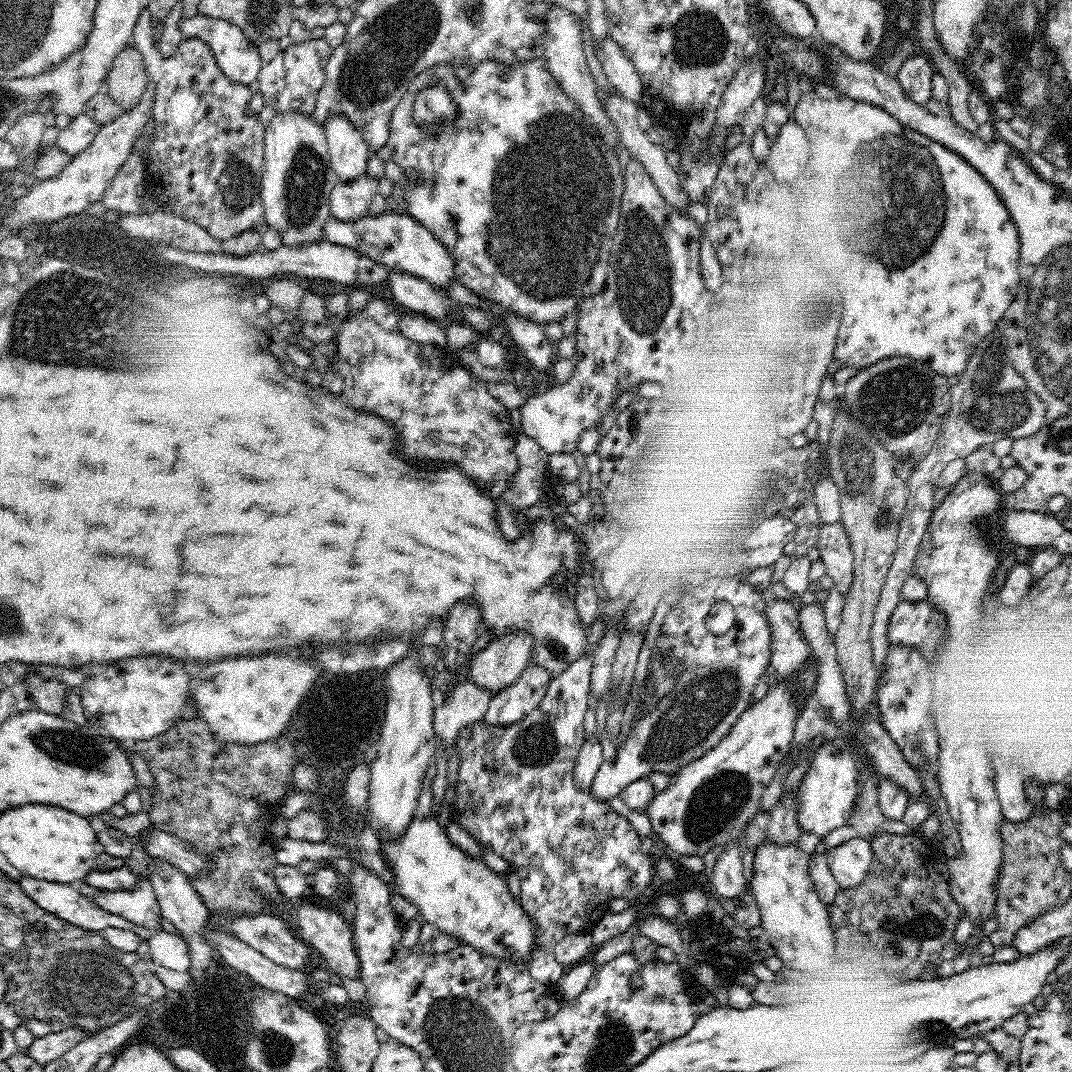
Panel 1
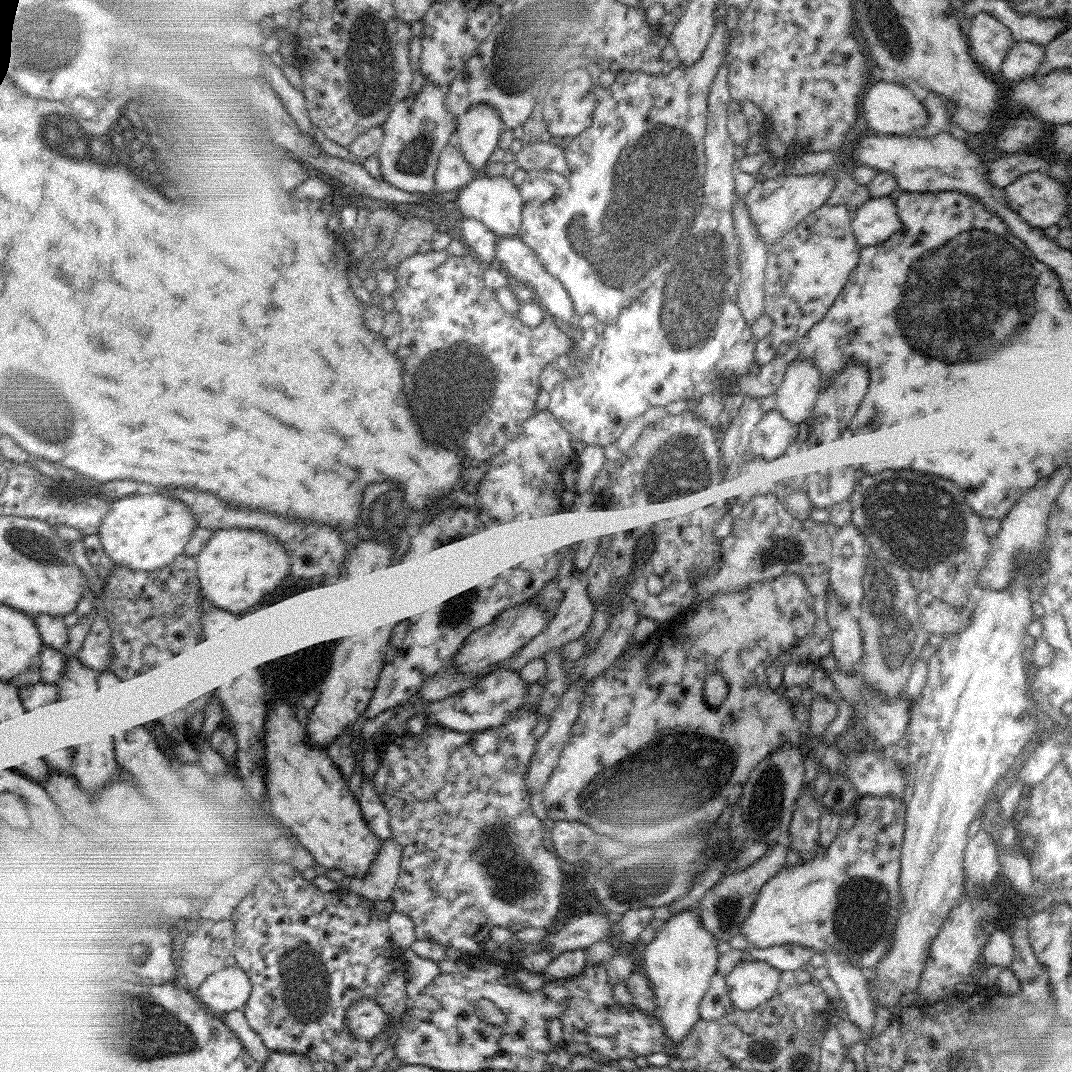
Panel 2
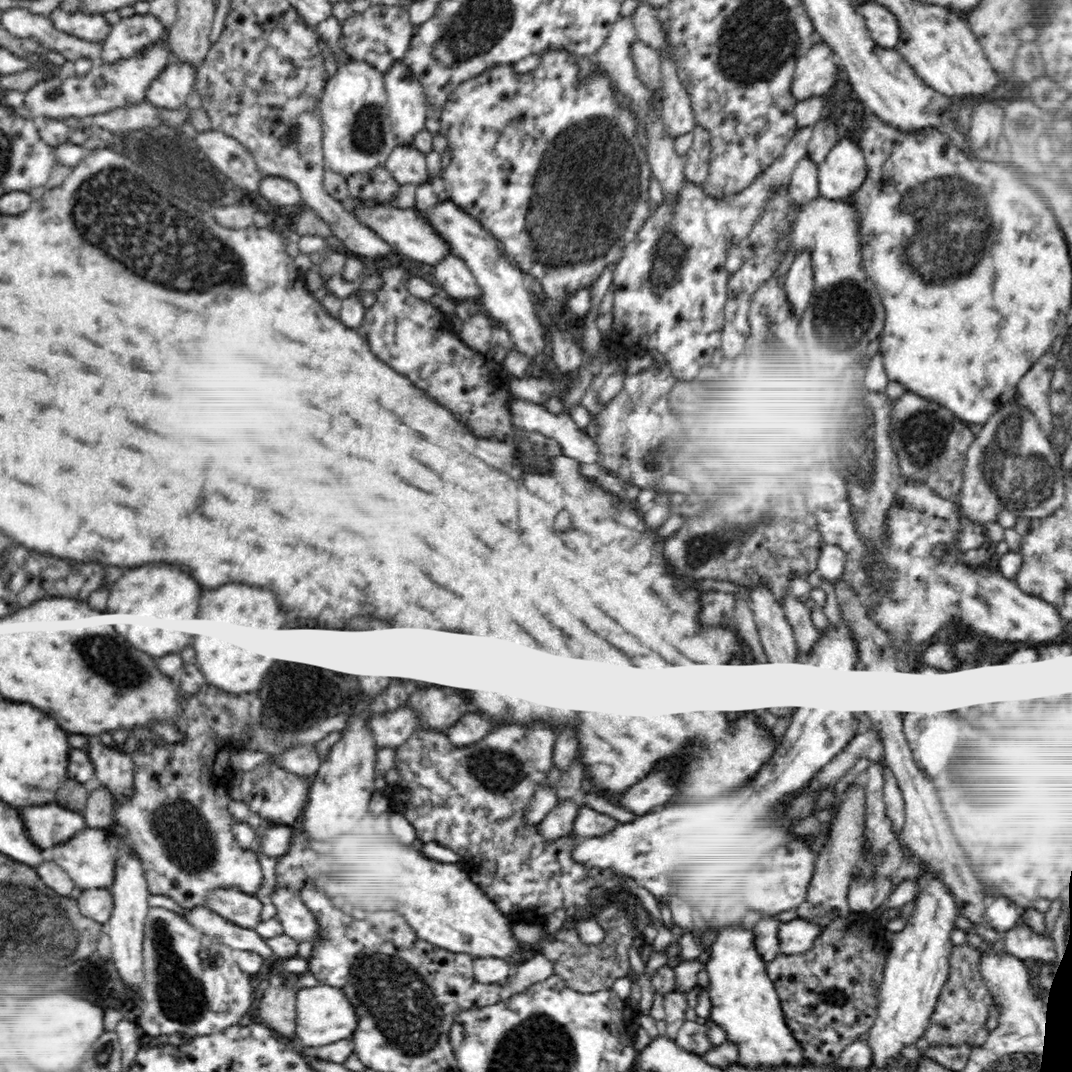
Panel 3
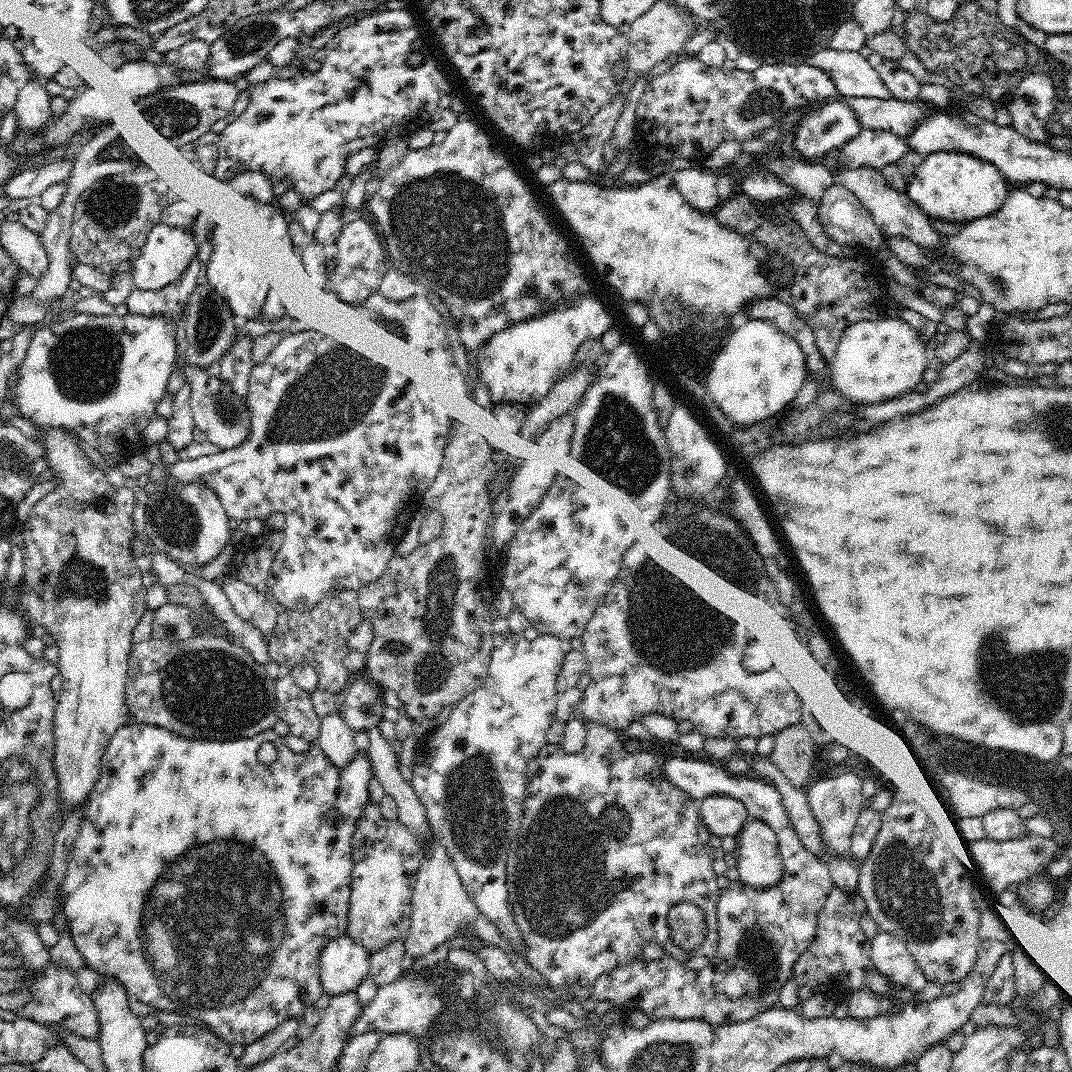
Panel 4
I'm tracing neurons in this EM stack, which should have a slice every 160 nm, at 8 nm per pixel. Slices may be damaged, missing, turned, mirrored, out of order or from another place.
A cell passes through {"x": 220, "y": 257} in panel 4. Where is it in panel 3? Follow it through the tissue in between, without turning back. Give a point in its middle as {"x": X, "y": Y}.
{"x": 745, "y": 1002}

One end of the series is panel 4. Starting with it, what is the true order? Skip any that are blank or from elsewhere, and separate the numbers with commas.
4, 2, 1, 3

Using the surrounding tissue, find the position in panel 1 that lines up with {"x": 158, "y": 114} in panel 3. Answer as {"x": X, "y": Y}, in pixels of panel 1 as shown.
{"x": 103, "y": 215}

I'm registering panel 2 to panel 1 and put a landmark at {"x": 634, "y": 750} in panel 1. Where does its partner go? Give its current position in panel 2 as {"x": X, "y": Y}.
{"x": 577, "y": 794}

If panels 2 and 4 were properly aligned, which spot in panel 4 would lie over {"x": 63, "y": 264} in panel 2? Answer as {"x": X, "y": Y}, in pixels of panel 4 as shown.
{"x": 1071, "y": 548}

